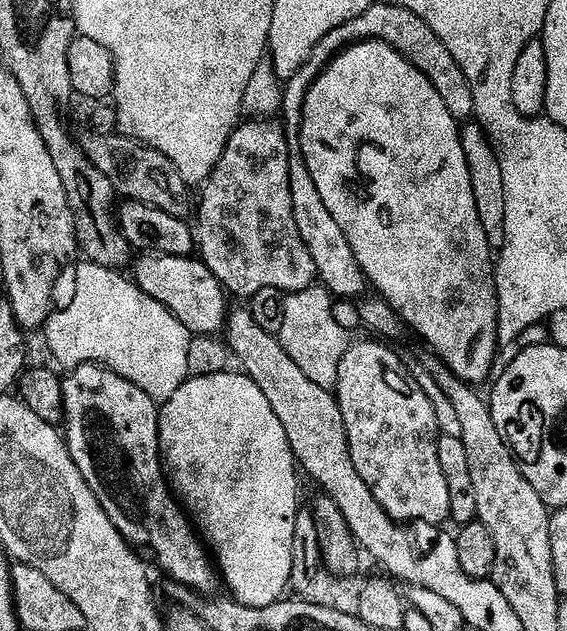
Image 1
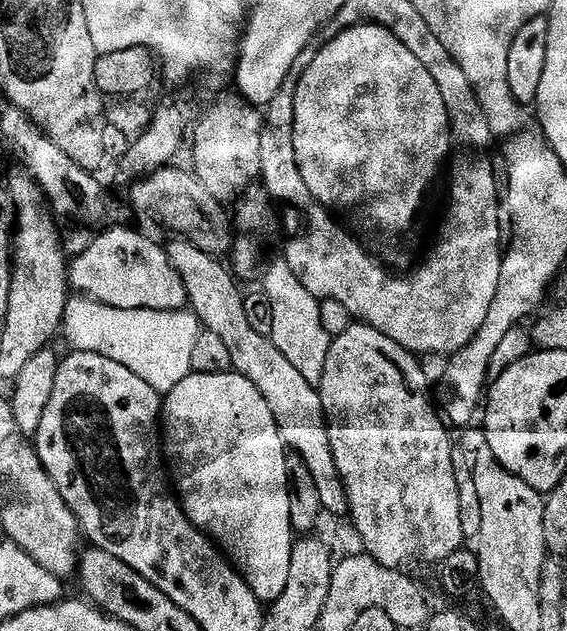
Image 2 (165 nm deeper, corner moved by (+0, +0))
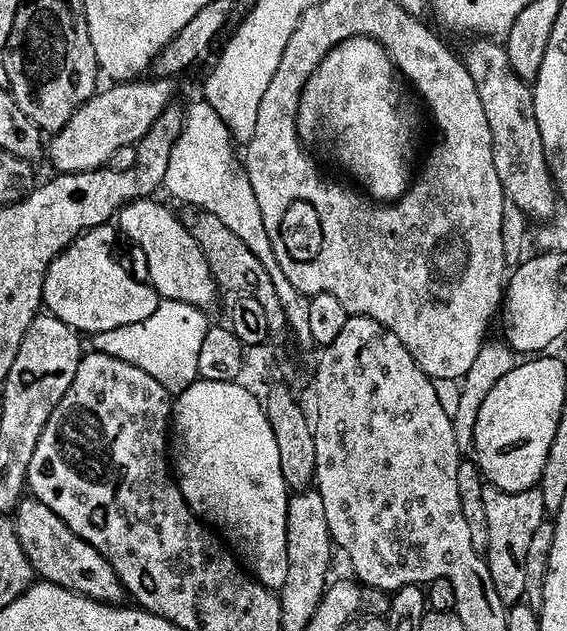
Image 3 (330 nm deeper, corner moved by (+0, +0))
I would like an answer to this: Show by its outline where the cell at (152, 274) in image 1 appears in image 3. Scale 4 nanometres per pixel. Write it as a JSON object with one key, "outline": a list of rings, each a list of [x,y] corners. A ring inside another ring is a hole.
{"outline":[[[111,223],[85,232],[53,262],[46,274],[43,307],[77,333],[95,334],[134,326],[134,322],[146,322],[162,303],[151,283],[135,280],[112,257],[111,244],[116,236],[117,229]]]}

